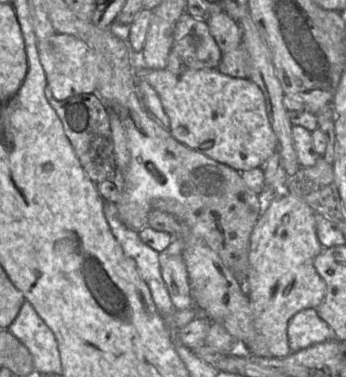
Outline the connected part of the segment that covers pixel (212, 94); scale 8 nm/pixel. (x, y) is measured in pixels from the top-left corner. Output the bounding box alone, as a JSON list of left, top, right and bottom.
[138,65,277,172]

